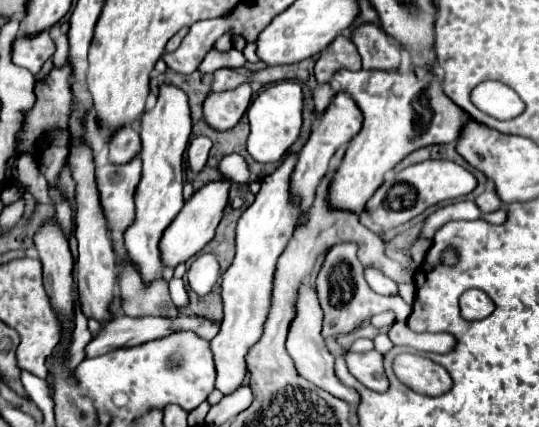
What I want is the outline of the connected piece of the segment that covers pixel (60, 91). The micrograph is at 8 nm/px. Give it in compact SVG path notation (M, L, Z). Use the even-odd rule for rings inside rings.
M70 66L54 68L42 82L36 82L36 104L26 112L24 132L20 136L20 152L34 154L42 134L54 126L66 130L70 116Z

